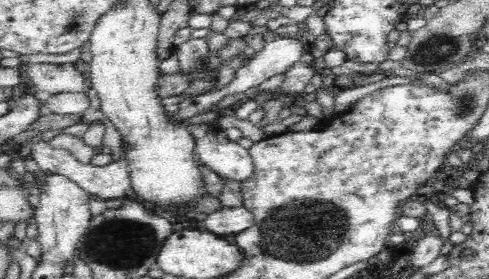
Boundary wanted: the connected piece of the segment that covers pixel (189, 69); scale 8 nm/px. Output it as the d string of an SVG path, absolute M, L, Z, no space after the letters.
M210 36L190 38L186 42L175 46L179 61L179 70L183 76L189 78L187 88L181 92L183 98L197 97L213 92L219 86L219 70L211 71L205 58L209 56Z

